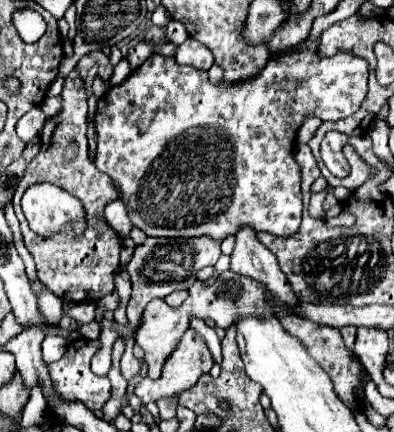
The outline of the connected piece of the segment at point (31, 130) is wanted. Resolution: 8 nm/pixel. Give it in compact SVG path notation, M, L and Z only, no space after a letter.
M38 106L32 108L30 112L26 112L16 124L16 132L18 132L20 140L22 142L30 142L32 138L40 136L40 132L44 128L44 122L46 122L46 116Z

